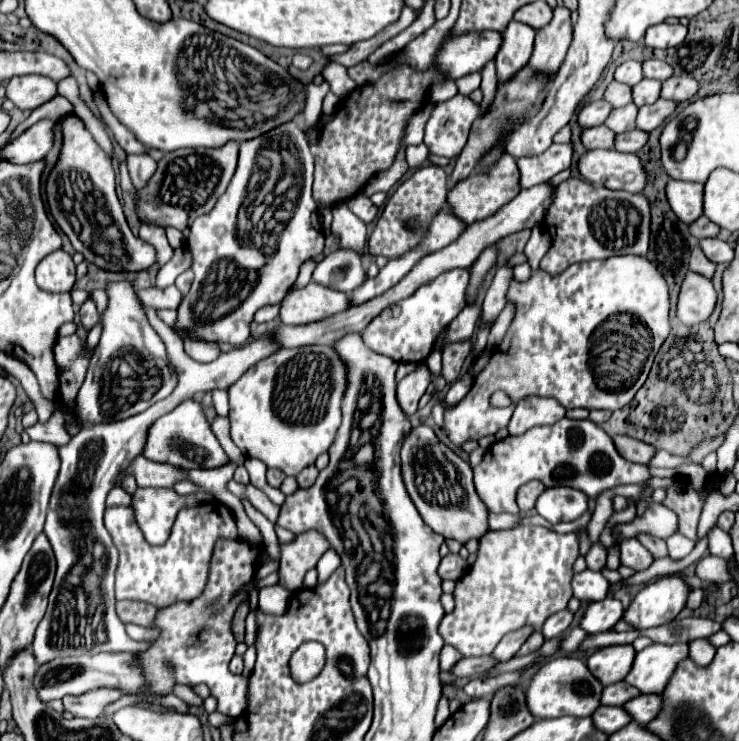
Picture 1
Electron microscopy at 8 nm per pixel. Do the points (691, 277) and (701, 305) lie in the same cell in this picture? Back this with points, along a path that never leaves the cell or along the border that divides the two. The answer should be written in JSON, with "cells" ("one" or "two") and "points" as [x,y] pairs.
{"cells":"one","points":[[700,291]]}

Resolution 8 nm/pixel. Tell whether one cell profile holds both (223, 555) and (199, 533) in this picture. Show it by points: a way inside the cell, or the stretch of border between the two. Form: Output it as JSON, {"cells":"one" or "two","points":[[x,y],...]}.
{"cells":"two","points":[[163,608],[178,602],[191,602],[198,598],[198,596],[201,596],[206,589],[209,567],[216,542],[221,539],[239,539]]}

